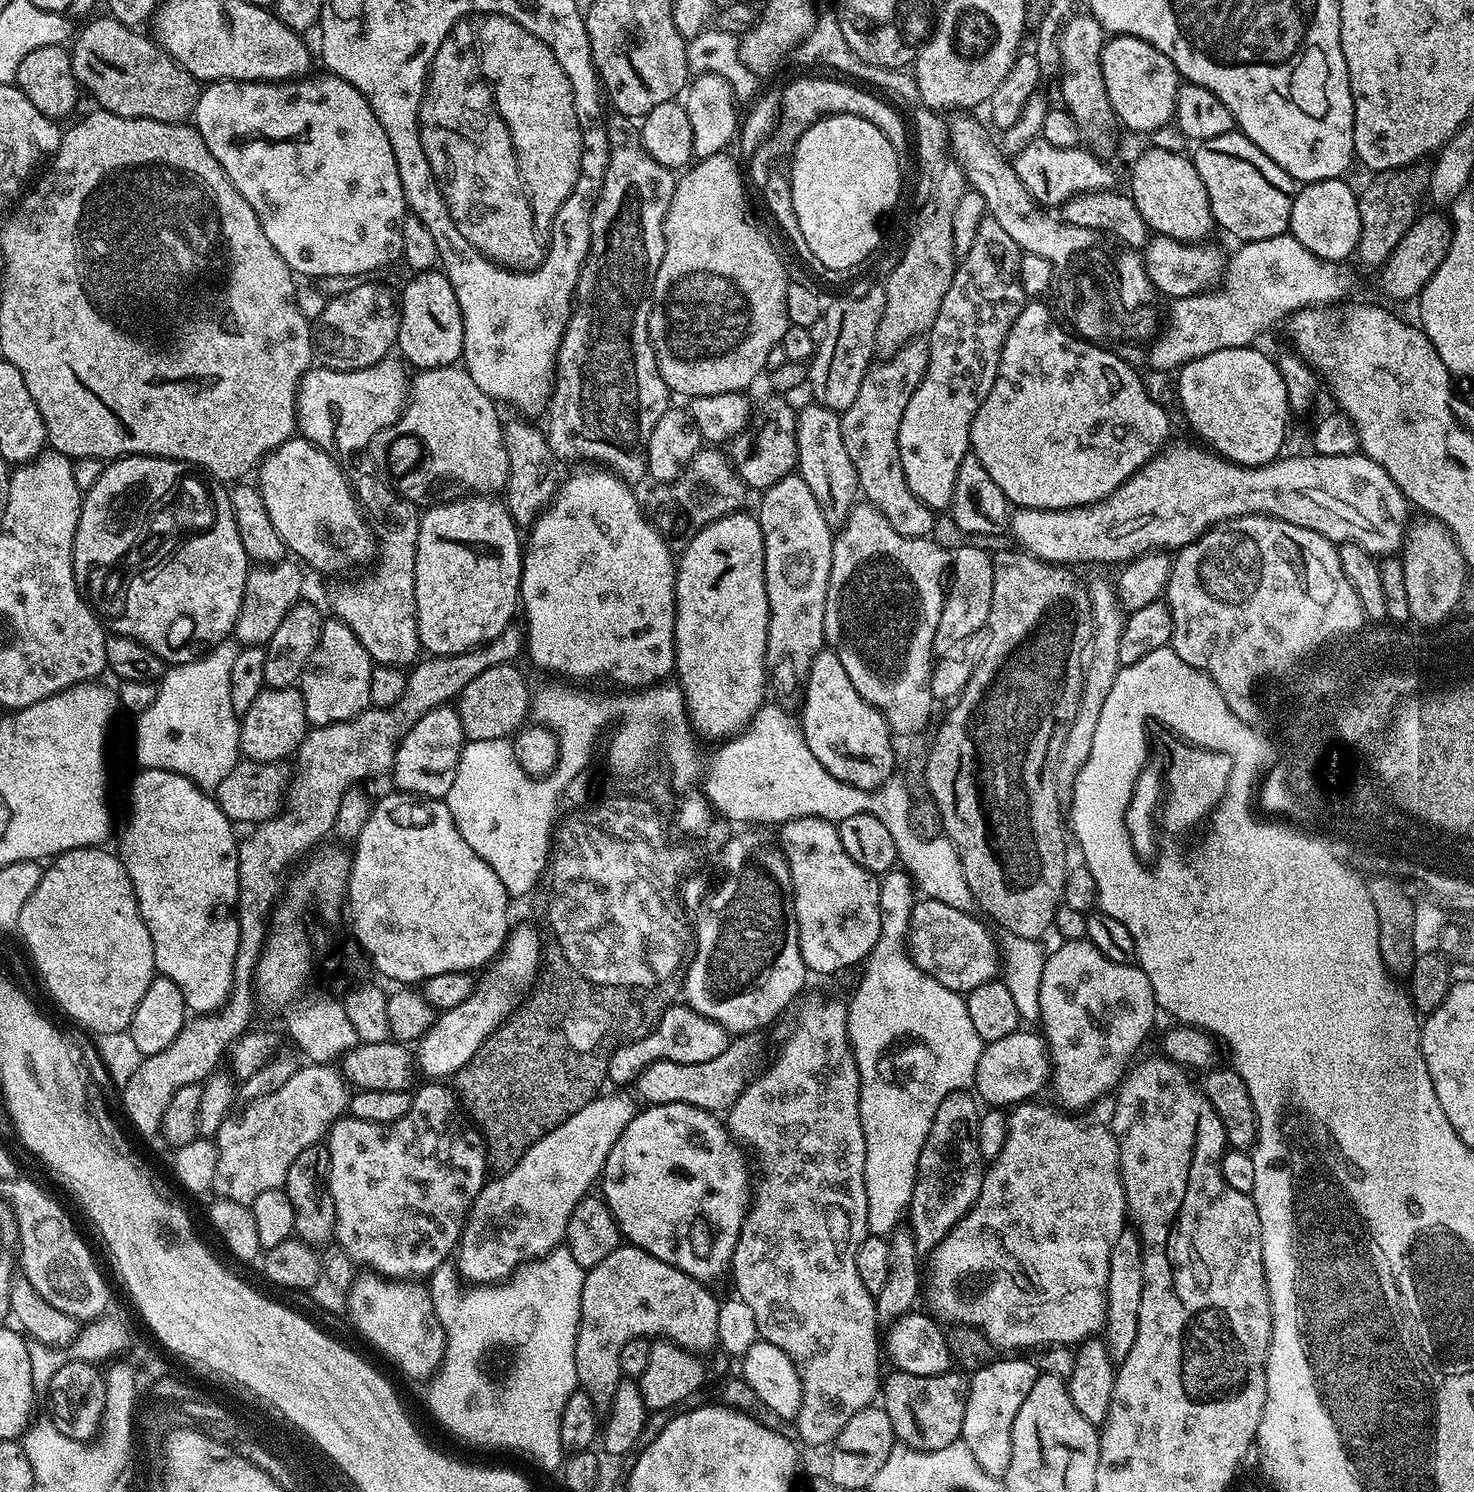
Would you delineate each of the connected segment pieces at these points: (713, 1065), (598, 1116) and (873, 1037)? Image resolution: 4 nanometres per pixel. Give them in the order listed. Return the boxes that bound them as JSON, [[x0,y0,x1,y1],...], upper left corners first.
[[634,1038,752,1114],[458,1096,633,1286],[848,870,985,1237]]

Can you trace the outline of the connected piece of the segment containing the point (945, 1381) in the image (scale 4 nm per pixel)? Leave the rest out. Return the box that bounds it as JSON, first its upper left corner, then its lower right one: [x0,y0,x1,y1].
[882,1370,969,1452]

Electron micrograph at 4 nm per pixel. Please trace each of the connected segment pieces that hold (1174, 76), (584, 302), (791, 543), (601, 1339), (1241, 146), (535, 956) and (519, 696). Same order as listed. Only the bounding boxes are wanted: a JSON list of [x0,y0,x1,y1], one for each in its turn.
[[1102,35,1182,134],[546,119,678,482],[758,474,834,696],[576,1242,721,1406],[1194,130,1298,242],[414,923,542,1078],[458,663,532,740]]

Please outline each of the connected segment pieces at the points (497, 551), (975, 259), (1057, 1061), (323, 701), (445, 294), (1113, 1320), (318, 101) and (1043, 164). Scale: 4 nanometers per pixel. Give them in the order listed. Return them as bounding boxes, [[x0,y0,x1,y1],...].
[[414,494,522,656],[898,218,1026,510],[1039,938,1158,1110],[298,618,372,726],[396,270,464,370],[1102,1226,1144,1362],[194,75,406,278],[1014,138,1113,206]]

